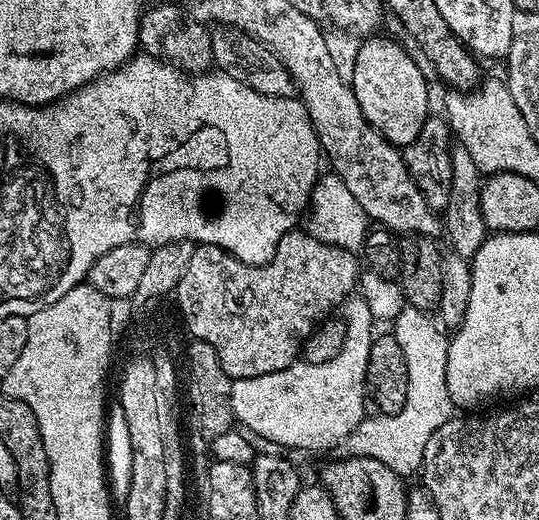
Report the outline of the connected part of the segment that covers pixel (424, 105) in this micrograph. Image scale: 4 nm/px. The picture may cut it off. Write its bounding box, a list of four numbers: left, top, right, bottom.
[348,36,431,147]

